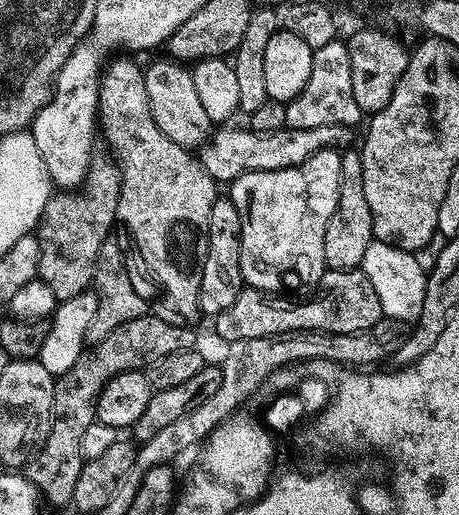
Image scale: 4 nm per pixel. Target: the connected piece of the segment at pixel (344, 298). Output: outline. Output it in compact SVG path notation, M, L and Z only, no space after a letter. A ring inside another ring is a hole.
M334 270L329 273L328 284L329 280L330 300L302 300L299 304L293 304L262 288L244 286L240 294L236 294L236 302L232 302L228 310L220 310L220 314L213 317L214 332L220 339L226 340L227 345L232 345L244 338L268 338L272 334L288 334L313 328L332 334L370 332L378 323L383 323L380 297L361 270Z

